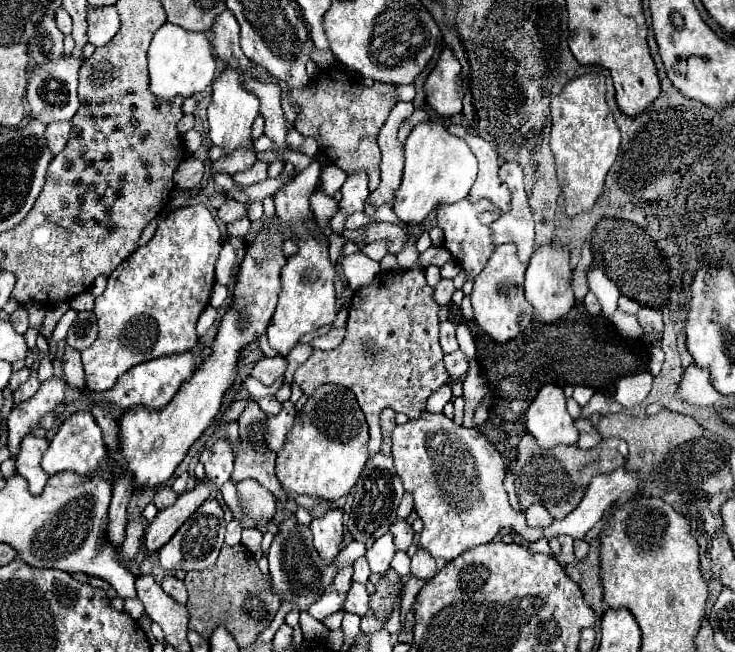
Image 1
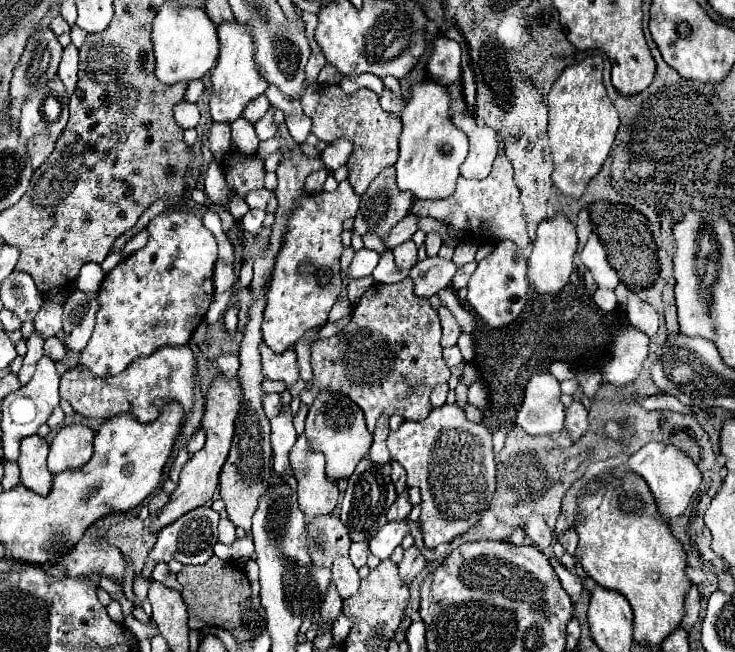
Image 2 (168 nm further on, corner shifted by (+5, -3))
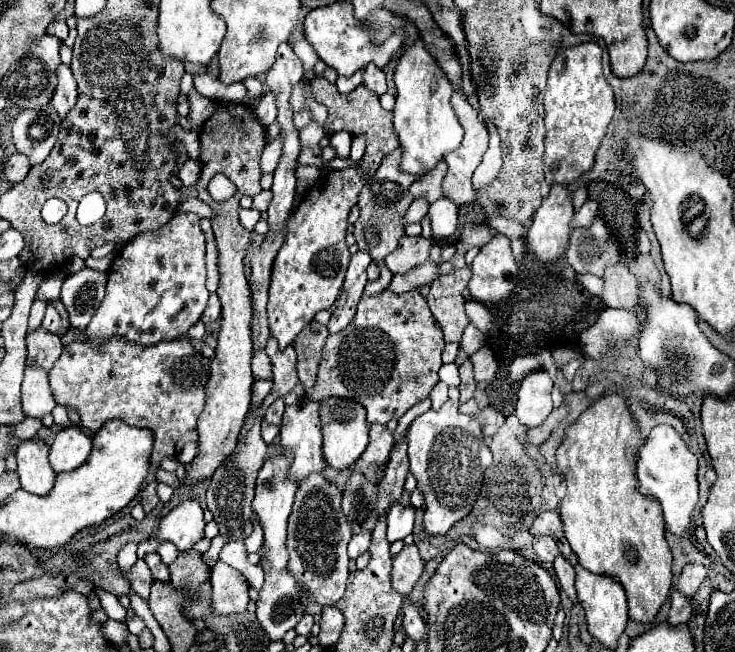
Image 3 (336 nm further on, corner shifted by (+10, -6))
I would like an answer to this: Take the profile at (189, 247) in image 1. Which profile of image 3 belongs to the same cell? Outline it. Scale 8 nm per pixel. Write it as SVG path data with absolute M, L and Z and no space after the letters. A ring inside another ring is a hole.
M177 212L165 226L161 226L159 230L155 232L145 232L145 234L139 234L137 238L133 238L131 242L127 242L115 256L111 268L109 268L109 278L107 278L107 292L105 292L105 298L101 302L101 306L97 308L93 320L89 322L89 326L85 328L85 340L93 344L93 348L99 348L103 346L105 342L109 342L111 338L125 338L129 342L135 342L135 344L141 344L141 346L153 346L161 340L175 340L175 338L181 338L187 334L187 330L201 318L205 306L207 306L207 298L209 298L209 292L205 288L205 236L199 228L199 216L197 214L189 214L189 212Z

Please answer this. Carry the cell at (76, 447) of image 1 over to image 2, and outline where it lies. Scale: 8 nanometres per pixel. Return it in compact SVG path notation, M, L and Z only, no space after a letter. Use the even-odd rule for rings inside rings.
M72 423L62 427L50 445L48 469L52 473L62 473L86 465L92 457L92 441L94 431L86 425Z

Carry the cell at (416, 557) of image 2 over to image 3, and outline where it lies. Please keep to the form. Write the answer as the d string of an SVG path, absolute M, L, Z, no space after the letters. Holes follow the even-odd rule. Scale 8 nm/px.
M409 544L405 546L395 558L393 558L393 572L391 572L391 586L395 592L407 596L413 586L417 584L419 576L423 574L425 562L421 560L417 546Z

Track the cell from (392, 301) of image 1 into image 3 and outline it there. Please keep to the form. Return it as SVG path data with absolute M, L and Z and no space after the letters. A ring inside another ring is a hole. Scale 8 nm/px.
M383 290L373 296L361 296L357 314L339 334L329 334L323 350L323 358L317 372L317 382L311 390L307 390L307 400L323 400L327 396L343 396L357 400L367 410L367 422L387 424L391 418L399 420L409 408L417 402L429 398L431 388L439 382L437 370L441 368L441 350L443 350L443 332L437 326L427 300L419 294L419 290L393 294L391 290Z

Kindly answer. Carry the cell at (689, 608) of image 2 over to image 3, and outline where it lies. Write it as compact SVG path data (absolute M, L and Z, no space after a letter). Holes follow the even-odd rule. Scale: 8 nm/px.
M687 564L677 578L675 590L679 590L685 598L693 598L699 590L699 584L705 580L709 570L703 564Z

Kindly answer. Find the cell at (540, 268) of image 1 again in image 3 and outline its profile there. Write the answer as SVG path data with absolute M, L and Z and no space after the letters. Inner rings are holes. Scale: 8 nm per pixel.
M553 184L527 232L527 250L537 262L549 264L563 258L569 246L569 222L573 214L567 188Z

